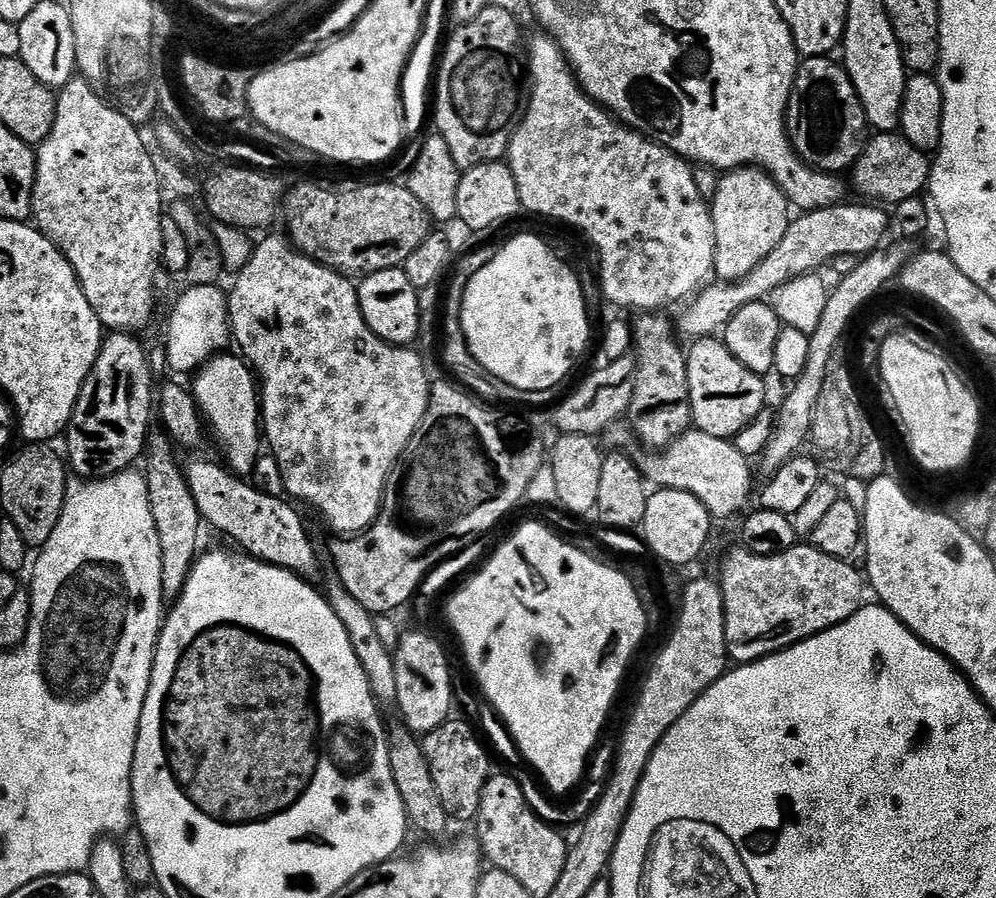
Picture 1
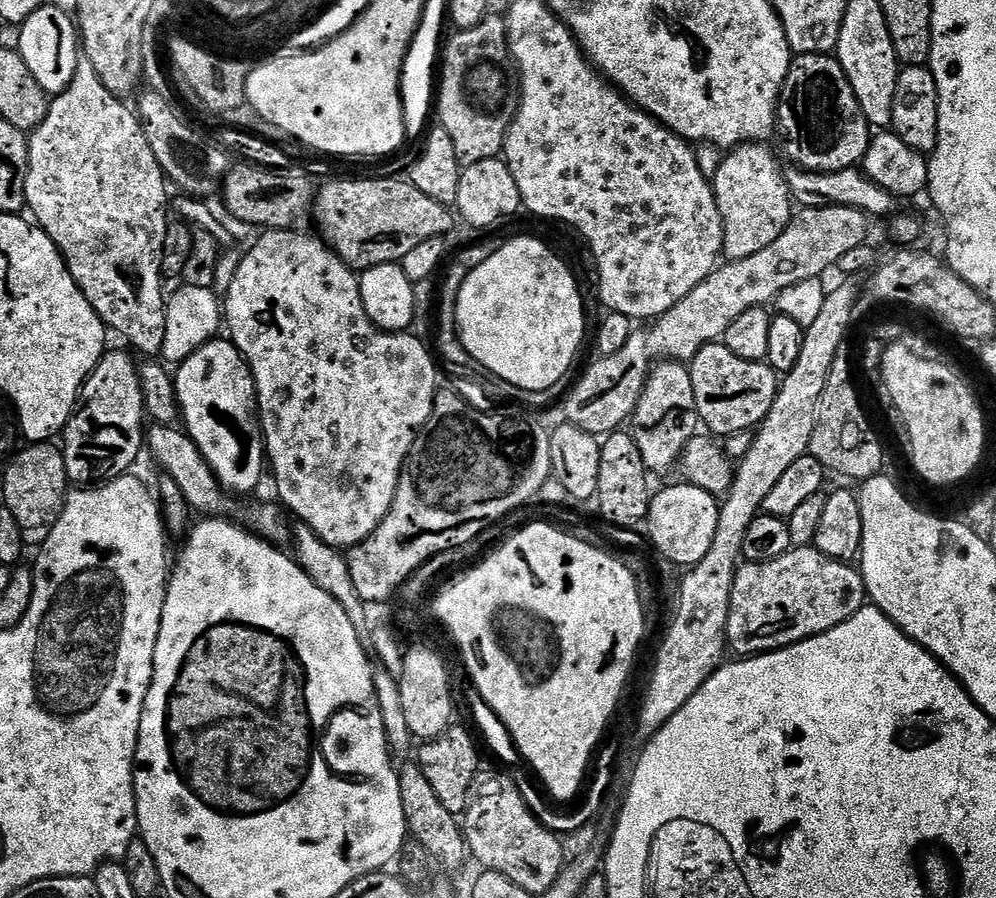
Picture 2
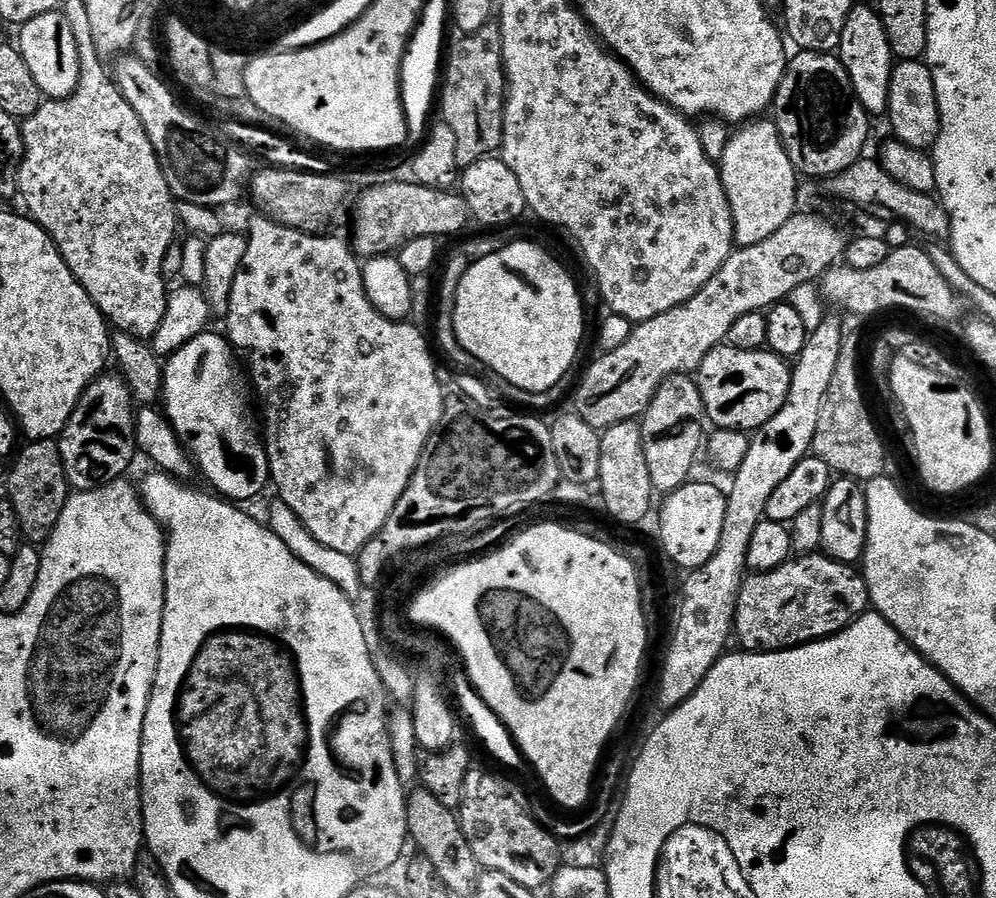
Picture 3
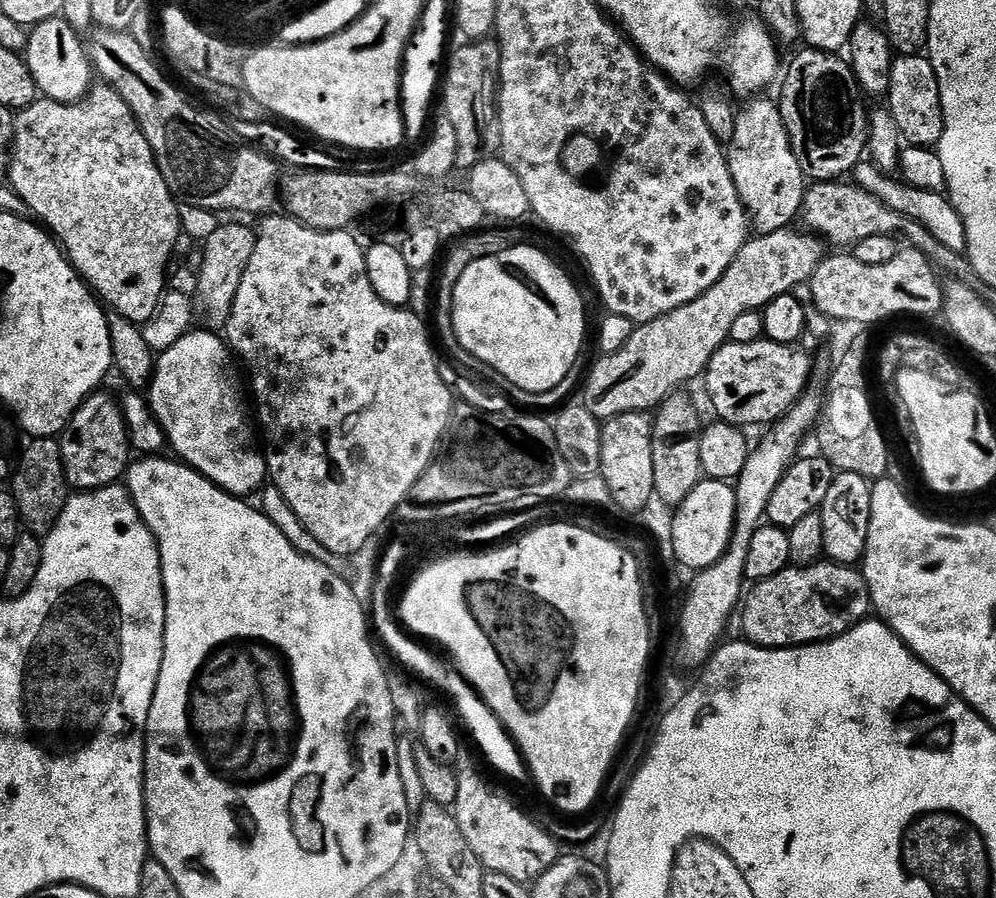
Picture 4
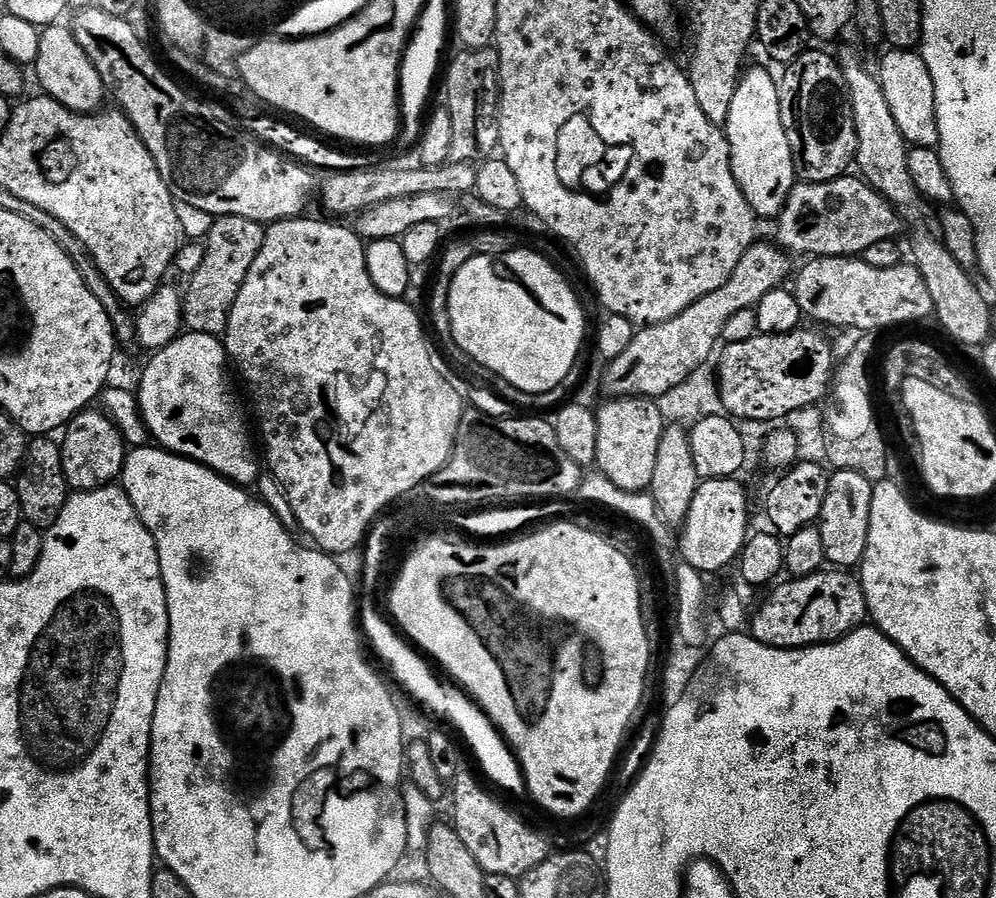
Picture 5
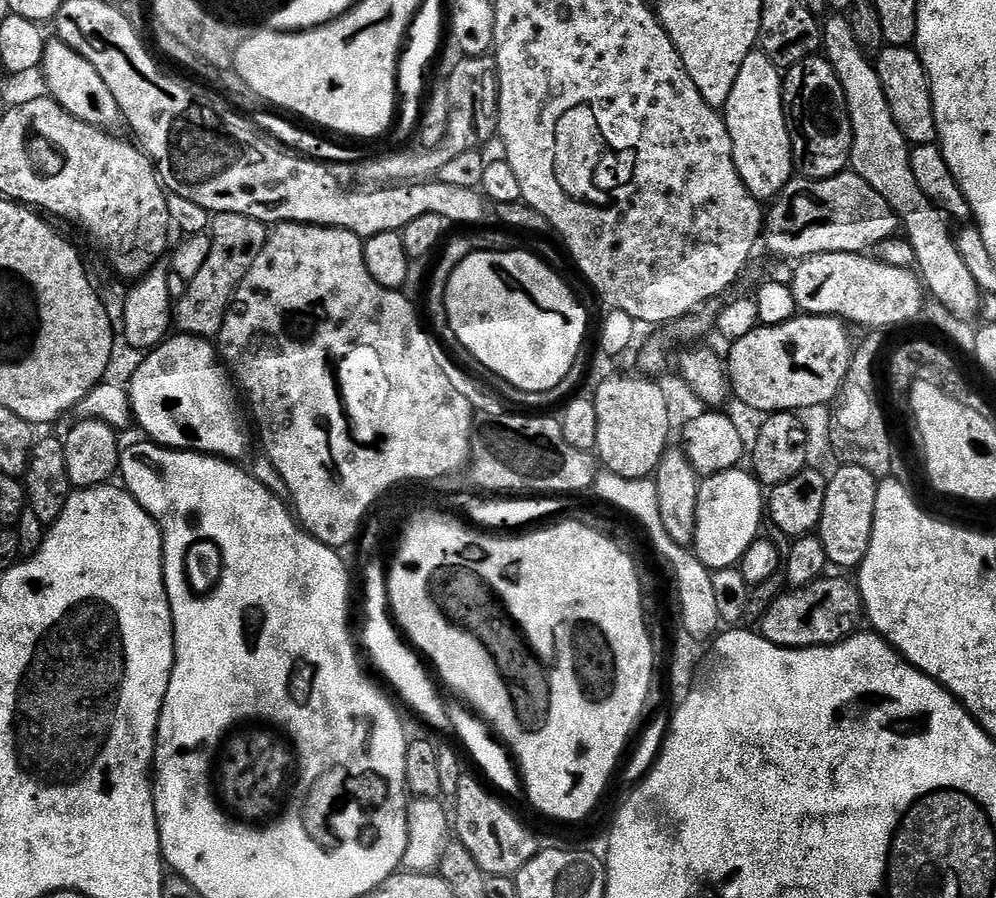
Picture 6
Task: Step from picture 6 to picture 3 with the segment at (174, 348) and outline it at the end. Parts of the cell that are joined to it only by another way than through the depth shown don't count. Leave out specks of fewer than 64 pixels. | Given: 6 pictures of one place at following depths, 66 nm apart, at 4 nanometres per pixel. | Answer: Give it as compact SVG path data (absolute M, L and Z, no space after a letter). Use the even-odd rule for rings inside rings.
M206 330L202 335L195 336L191 339L186 346L182 346L178 351L173 352L171 356L167 357L164 367L164 380L163 390L161 392L162 408L166 418L169 420L172 429L177 433L179 440L186 448L190 456L193 458L194 464L197 466L199 473L204 474L205 478L213 485L210 485L221 497L224 497L230 502L238 504L246 504L246 501L254 499L260 495L264 488L269 487L271 481L271 472L269 470L269 458L268 452L264 448L263 439L259 429L252 427L250 422L250 416L248 414L250 410L250 402L252 403L252 396L250 393L250 386L245 376L243 367L237 362L239 359L235 354L235 351L225 335L212 333L212 330Z

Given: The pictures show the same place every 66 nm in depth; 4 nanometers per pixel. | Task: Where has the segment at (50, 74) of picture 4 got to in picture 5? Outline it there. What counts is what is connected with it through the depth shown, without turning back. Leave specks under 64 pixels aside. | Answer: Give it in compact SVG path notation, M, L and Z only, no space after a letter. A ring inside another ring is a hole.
M57 22L47 25L40 33L38 56L34 63L36 76L45 93L72 112L93 113L106 100L106 89L98 70L90 62L90 58L78 46L71 27L67 23Z

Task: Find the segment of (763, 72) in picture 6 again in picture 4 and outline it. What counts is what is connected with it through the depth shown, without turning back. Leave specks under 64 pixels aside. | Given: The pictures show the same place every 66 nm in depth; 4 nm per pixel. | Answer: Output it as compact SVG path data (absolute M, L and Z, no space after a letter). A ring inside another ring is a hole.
M752 98L747 101L744 109L736 112L736 125L726 148L730 178L736 187L738 198L747 213L751 227L759 235L765 236L789 227L797 219L802 199L802 173L794 158L794 150L786 134L786 128L780 117L780 109L775 103L764 98Z

